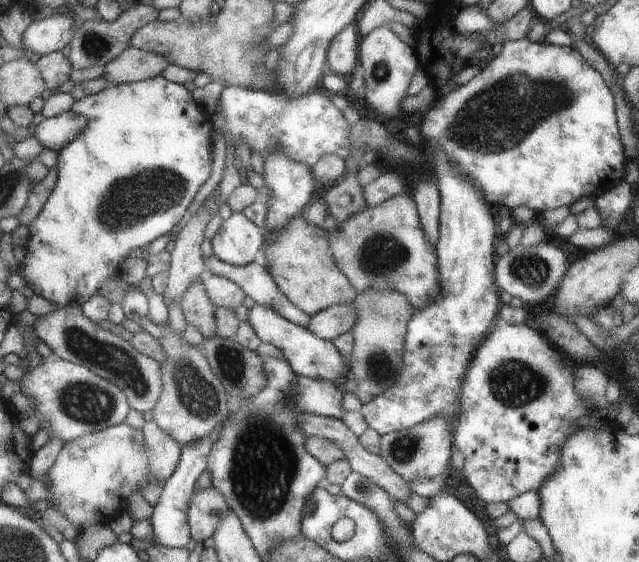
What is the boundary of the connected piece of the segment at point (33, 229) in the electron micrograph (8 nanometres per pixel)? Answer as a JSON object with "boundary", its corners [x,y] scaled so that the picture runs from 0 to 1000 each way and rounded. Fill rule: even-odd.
{"boundary":[[[263,132],[225,144],[180,149],[175,155],[167,153],[147,169],[136,169],[124,176],[113,198],[138,210],[139,221],[133,235],[121,244],[121,249],[116,249],[92,272],[91,301],[94,302],[94,319],[91,329],[86,333],[80,352],[74,358],[70,370],[58,386],[56,395],[52,395],[45,404],[44,450],[38,463],[38,473],[31,477],[33,488],[38,489],[55,523],[78,534],[89,552],[108,546],[111,539],[133,541],[136,534],[152,527],[158,520],[164,498],[171,498],[174,491],[188,491],[191,475],[207,456],[205,448],[208,445],[213,441],[230,441],[249,420],[264,416],[268,409],[274,409],[286,395],[293,374],[299,370],[299,363],[302,363],[305,349],[311,345],[311,338],[318,335],[318,327],[333,310],[333,295],[336,295],[333,260],[330,258],[330,240],[336,228],[333,222],[335,206],[327,198],[319,198],[310,189],[304,165],[296,164],[293,153],[275,148]]]}

